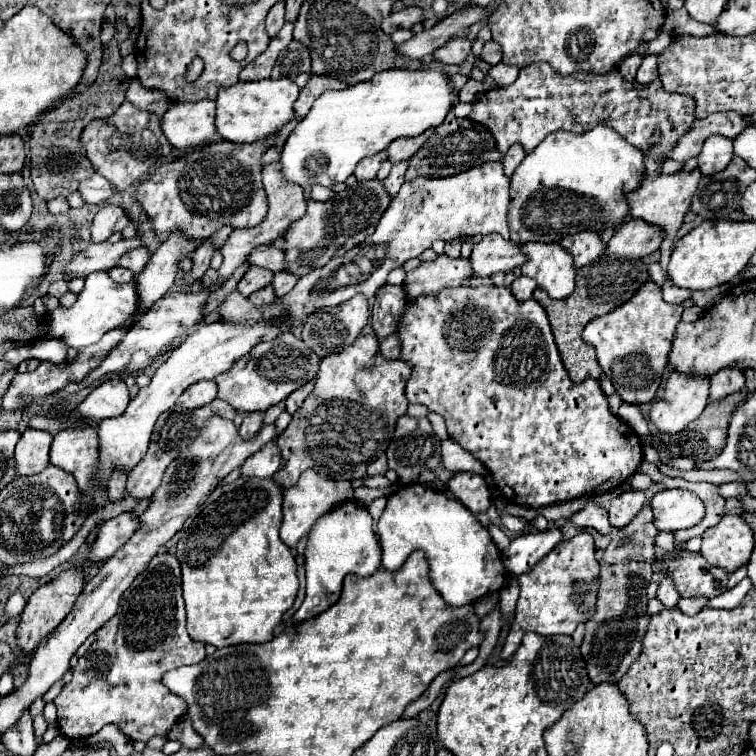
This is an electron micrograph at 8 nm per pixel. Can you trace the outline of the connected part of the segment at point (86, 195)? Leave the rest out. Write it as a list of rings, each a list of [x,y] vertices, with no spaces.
[[[93,174],[93,176],[87,178],[85,182],[81,182],[79,194],[81,194],[81,198],[83,198],[87,204],[99,204],[99,202],[109,200],[115,192],[113,192],[113,186],[111,186],[103,176]]]

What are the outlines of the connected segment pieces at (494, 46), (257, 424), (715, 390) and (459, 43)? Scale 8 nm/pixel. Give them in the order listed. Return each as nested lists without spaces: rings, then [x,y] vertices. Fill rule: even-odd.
[[[485,42],[485,46],[483,46],[483,54],[481,54],[481,58],[487,62],[487,64],[499,64],[501,62],[501,58],[503,58],[503,50],[501,50],[501,46],[497,44],[497,42]]]
[[[247,414],[245,418],[243,418],[243,424],[241,424],[241,428],[239,428],[239,434],[241,434],[241,438],[253,438],[257,432],[259,432],[259,428],[263,426],[263,414]]]
[[[725,368],[711,376],[711,400],[725,398],[733,392],[741,392],[745,386],[745,374],[741,368]]]
[[[453,36],[447,40],[445,46],[437,48],[433,52],[433,58],[443,64],[461,64],[465,60],[465,56],[469,54],[469,50],[471,50],[471,42],[467,38]]]

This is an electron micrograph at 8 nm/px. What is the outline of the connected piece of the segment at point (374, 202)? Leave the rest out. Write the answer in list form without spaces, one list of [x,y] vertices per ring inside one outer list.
[[[379,180],[357,182],[353,188],[347,188],[325,202],[315,202],[309,198],[305,216],[293,222],[293,226],[289,226],[289,230],[285,230],[283,234],[285,270],[293,272],[295,276],[305,276],[315,268],[323,268],[335,256],[335,252],[347,242],[347,238],[355,236],[367,226],[377,224],[389,202],[391,196],[385,192]]]

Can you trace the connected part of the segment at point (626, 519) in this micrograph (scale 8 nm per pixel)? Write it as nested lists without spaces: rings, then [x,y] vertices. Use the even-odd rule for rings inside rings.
[[[629,490],[613,498],[609,506],[609,520],[613,522],[613,528],[619,530],[621,526],[629,524],[643,504],[645,504],[645,492],[641,490]]]

